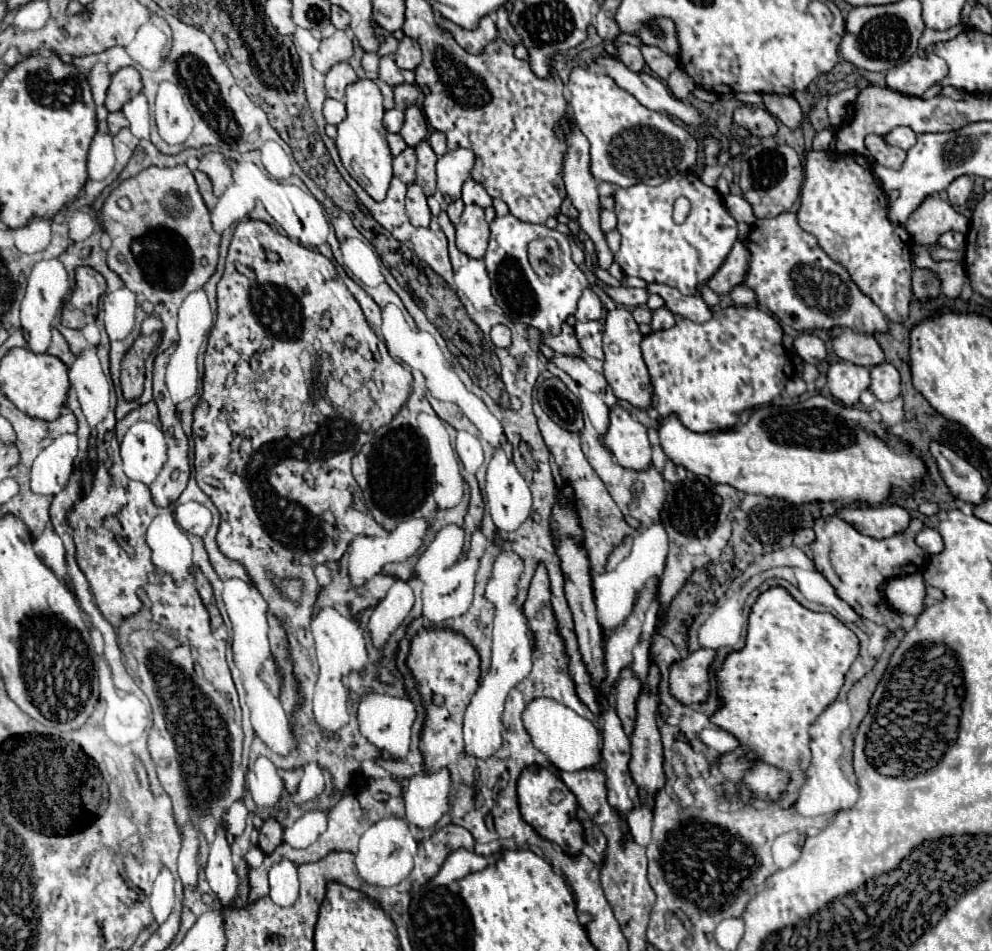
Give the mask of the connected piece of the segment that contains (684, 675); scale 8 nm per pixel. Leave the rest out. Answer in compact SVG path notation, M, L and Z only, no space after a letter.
M699 649L679 659L669 669L669 691L683 703L703 703L709 695L709 665L715 657L713 649Z

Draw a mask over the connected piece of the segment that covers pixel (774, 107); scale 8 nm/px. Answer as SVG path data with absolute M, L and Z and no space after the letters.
M769 93L769 95L763 95L763 103L765 103L767 111L773 113L783 125L787 125L789 129L801 129L803 111L791 95Z

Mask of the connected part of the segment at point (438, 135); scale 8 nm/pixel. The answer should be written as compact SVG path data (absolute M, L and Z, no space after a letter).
M433 129L433 131L431 131L431 135L429 135L429 145L431 145L431 149L433 149L437 155L447 153L447 145L445 145L445 133L443 133L443 131Z

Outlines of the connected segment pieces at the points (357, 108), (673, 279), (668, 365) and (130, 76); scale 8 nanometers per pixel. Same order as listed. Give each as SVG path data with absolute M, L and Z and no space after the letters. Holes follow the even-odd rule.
M359 79L347 87L345 99L347 119L337 125L339 135L335 139L341 163L349 175L367 191L367 195L371 195L375 201L383 201L393 179L393 153L387 145L387 131L383 127L383 95L371 79Z
M687 171L685 175L677 173L675 177L661 183L659 187L637 183L633 187L619 189L615 193L615 213L617 213L617 231L621 233L621 249L615 255L615 261L621 265L623 273L641 277L649 283L659 281L659 283L673 285L675 289L681 289L681 293L697 293L695 285L705 283L709 279L709 273L713 273L713 269L721 265L721 261L725 259L725 253L729 253L733 243L739 239L737 221L725 209L725 203L719 191L703 185L701 179L691 171ZM681 195L691 201L691 213L687 221L677 225L673 221L673 203Z
M725 307L725 309L719 309L713 313L713 319L707 321L707 323L693 323L689 319L679 319L671 329L661 329L661 331L651 331L649 335L643 337L641 341L641 351L643 351L643 359L649 367L649 375L651 375L651 385L653 385L653 397L651 397L651 405L655 407L655 411L661 415L661 417L669 417L669 415L675 415L687 429L691 431L697 431L697 433L707 433L707 431L721 431L721 429L731 429L737 425L739 421L739 413L745 411L745 409L751 409L751 407L757 407L757 405L763 405L763 403L769 403L775 395L779 395L785 387L785 381L789 381L791 377L791 359L783 347L783 329L779 327L777 319L767 311L761 311L759 307Z
M123 67L111 77L105 107L107 111L119 111L129 99L141 93L141 75L135 67Z

